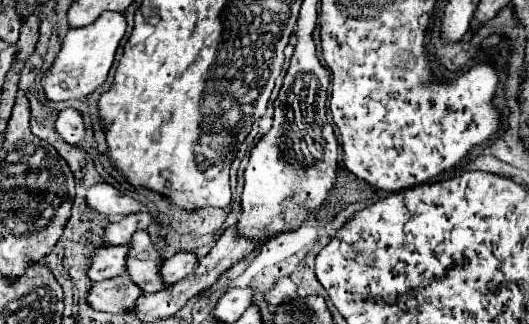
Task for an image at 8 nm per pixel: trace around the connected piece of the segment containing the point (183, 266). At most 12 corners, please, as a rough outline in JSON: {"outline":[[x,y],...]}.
{"outline":[[177,253],[165,259],[163,273],[169,283],[185,279],[195,271],[195,253]]}

